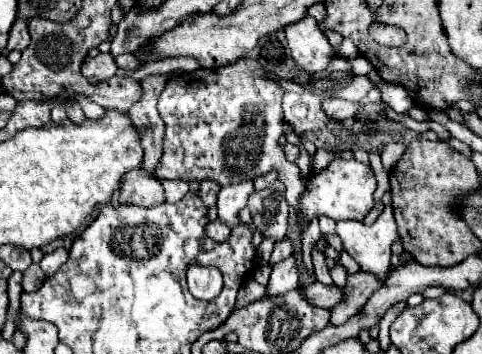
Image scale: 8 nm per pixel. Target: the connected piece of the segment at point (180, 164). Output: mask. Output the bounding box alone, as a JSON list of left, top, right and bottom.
[154,57,310,231]

